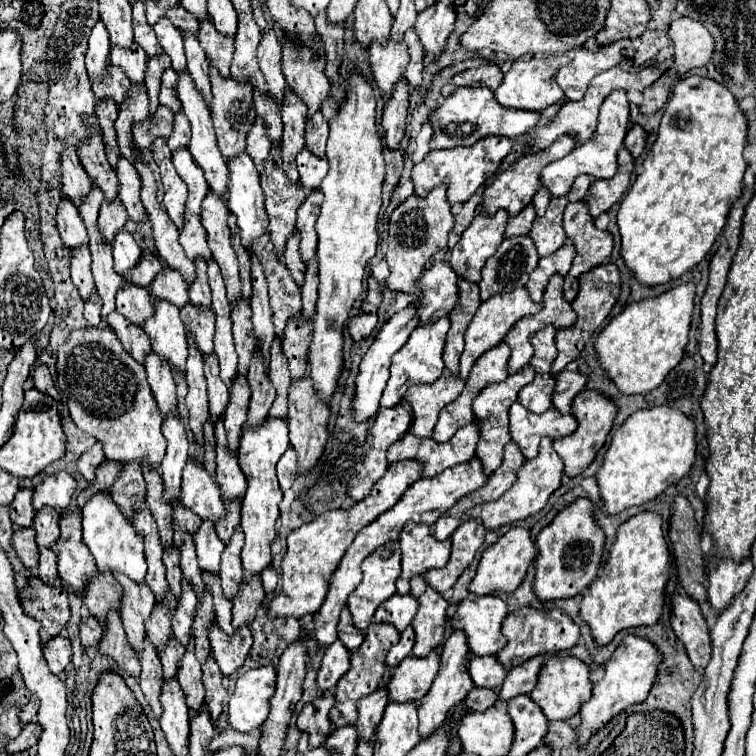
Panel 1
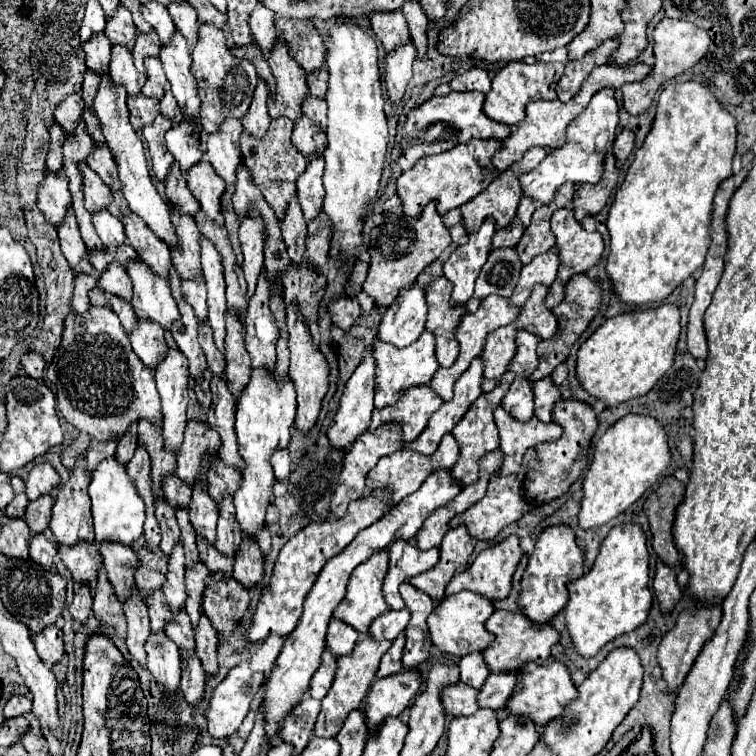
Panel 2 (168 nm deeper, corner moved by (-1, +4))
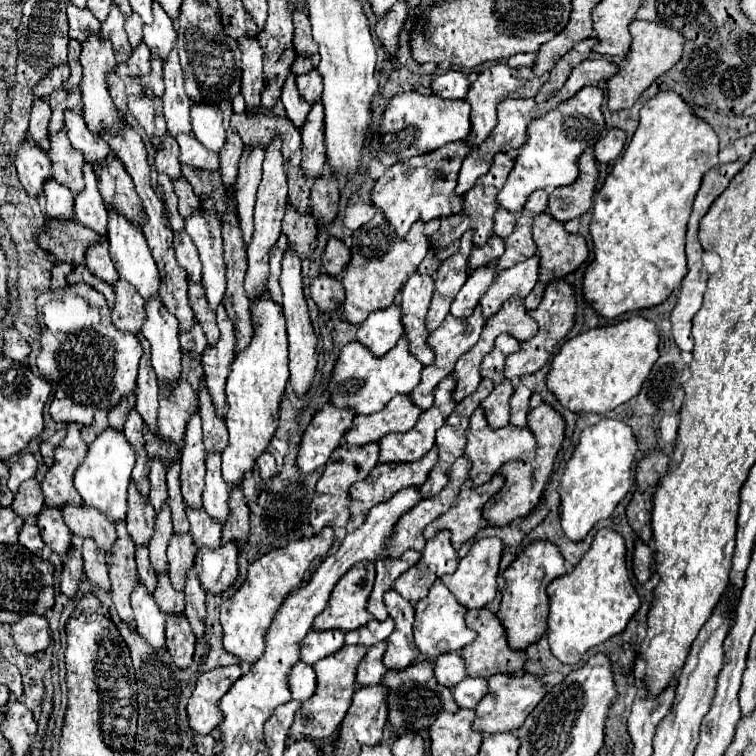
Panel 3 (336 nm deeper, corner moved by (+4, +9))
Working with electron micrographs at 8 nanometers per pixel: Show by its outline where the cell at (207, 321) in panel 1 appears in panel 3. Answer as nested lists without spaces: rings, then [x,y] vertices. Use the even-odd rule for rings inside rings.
[[[185,230],[175,234],[175,244],[173,246],[175,246],[179,266],[187,272],[187,282],[199,284],[199,280],[201,280],[201,264],[199,264],[197,248],[195,248],[193,240],[187,236]]]

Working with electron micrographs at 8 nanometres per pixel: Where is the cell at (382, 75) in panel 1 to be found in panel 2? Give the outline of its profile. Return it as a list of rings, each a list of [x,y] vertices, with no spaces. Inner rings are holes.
[[[398,9],[396,13],[372,13],[370,23],[372,23],[376,37],[382,41],[386,53],[410,41],[408,23],[404,19],[402,9]]]

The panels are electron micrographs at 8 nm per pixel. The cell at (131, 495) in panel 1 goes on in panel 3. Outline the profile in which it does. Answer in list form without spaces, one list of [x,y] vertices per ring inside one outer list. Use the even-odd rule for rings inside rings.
[[[127,396],[127,400],[121,400],[121,402],[109,412],[109,424],[111,424],[111,428],[117,428],[119,432],[123,432],[127,414],[133,410],[133,406],[135,406],[135,396]]]

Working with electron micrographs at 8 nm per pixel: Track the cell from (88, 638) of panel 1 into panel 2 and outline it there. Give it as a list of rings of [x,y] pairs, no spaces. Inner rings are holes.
[[[80,585],[78,591],[74,593],[74,601],[70,603],[70,613],[76,621],[80,623],[86,623],[86,619],[90,617],[92,613],[92,591],[88,585]]]

